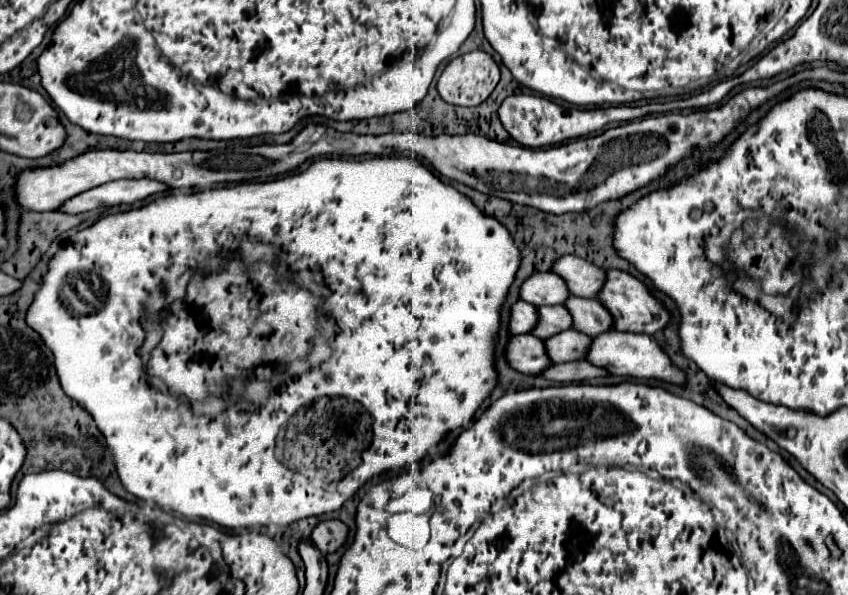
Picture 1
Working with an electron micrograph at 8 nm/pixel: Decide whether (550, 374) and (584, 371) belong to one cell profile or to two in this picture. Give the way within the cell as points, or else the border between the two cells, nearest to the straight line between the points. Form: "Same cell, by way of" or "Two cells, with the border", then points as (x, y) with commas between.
Same cell, by way of (567, 374)

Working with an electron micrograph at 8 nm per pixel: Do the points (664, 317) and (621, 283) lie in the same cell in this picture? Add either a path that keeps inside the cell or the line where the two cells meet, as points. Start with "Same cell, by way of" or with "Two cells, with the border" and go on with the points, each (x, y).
Same cell, by way of (645, 297)

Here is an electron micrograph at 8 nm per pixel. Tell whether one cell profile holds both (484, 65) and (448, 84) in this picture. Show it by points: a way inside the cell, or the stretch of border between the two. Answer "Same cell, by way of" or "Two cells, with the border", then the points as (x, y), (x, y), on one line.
Same cell, by way of (471, 67)

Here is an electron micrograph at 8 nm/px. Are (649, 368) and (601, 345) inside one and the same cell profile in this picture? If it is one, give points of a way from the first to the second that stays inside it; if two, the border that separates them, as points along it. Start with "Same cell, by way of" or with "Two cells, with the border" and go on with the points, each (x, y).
Same cell, by way of (626, 354)

